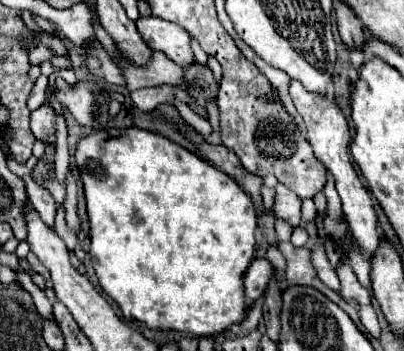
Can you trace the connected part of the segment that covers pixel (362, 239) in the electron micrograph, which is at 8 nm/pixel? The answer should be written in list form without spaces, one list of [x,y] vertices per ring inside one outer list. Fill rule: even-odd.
[[[289,80],[289,94],[291,100],[297,108],[297,112],[303,116],[305,126],[307,126],[307,138],[313,146],[313,152],[317,154],[317,158],[321,158],[321,162],[325,162],[327,170],[335,176],[335,188],[341,196],[341,204],[343,204],[343,214],[347,218],[347,224],[353,232],[353,240],[359,244],[361,252],[371,258],[379,246],[379,226],[377,226],[377,214],[373,210],[373,202],[369,198],[367,188],[363,186],[363,182],[359,180],[353,162],[351,162],[351,154],[349,154],[349,140],[351,140],[351,132],[349,132],[349,124],[347,118],[343,116],[339,104],[335,98],[331,98],[329,94],[315,94],[303,88],[301,82],[297,80]]]

